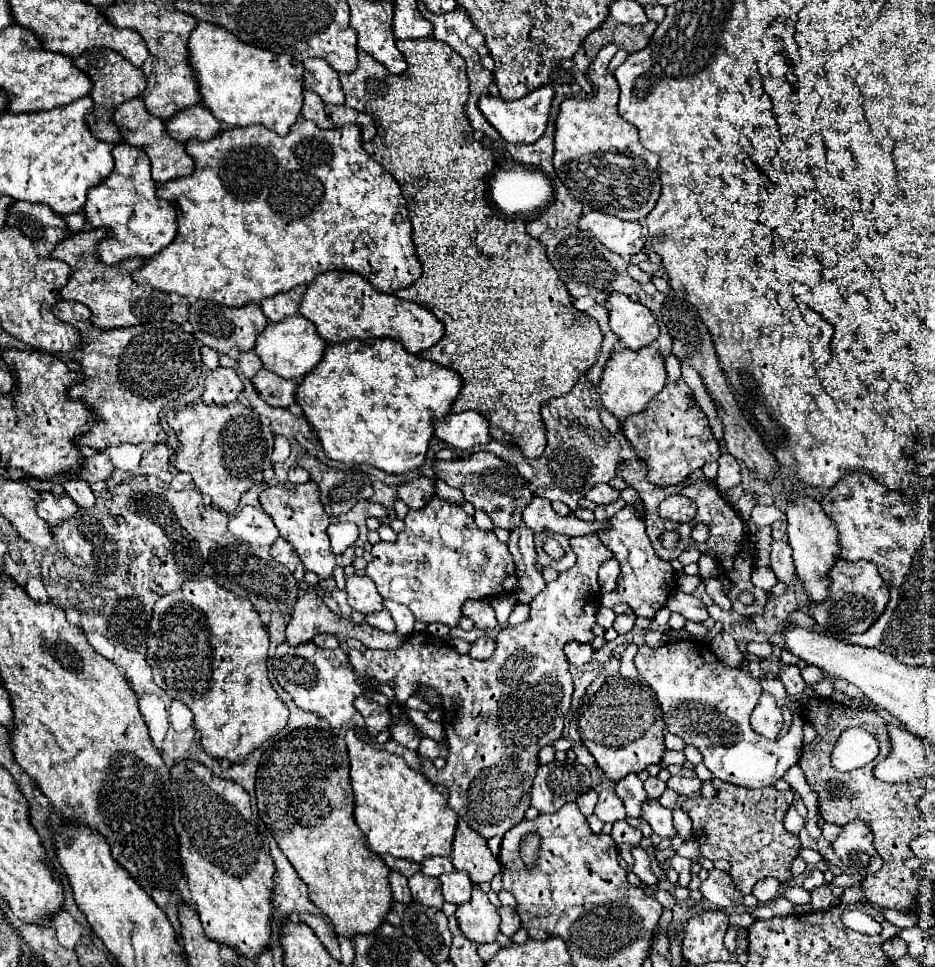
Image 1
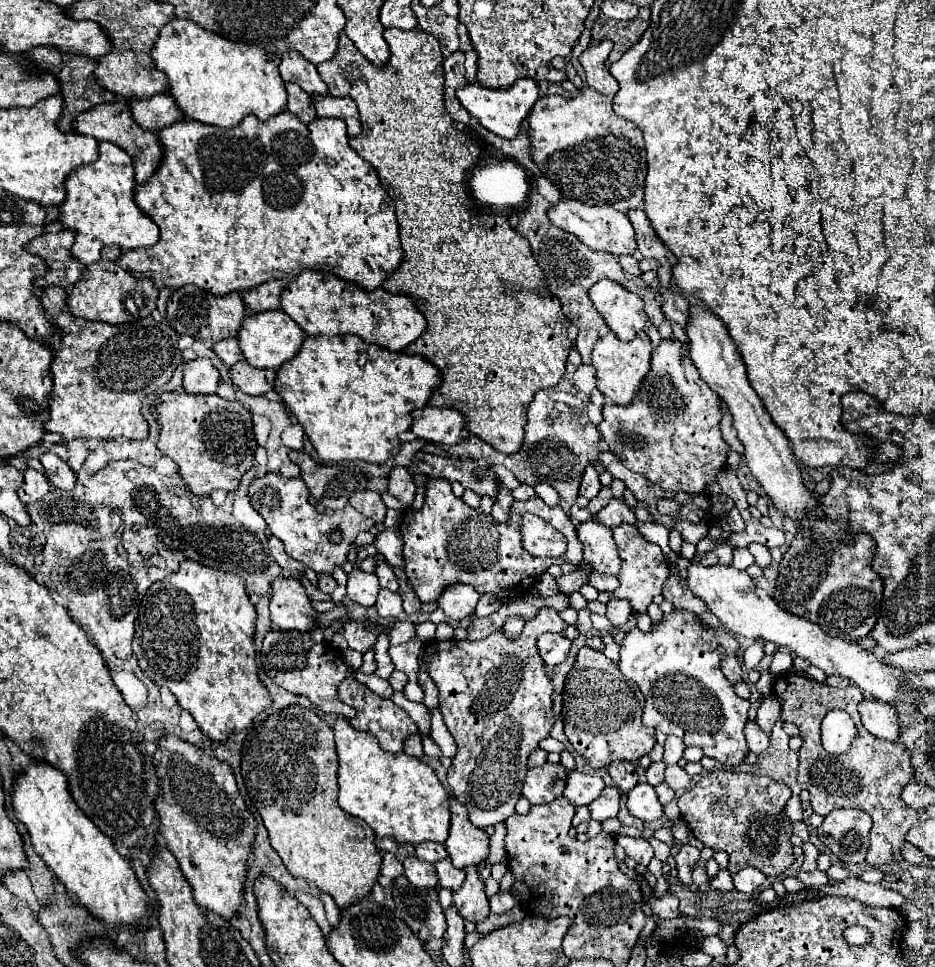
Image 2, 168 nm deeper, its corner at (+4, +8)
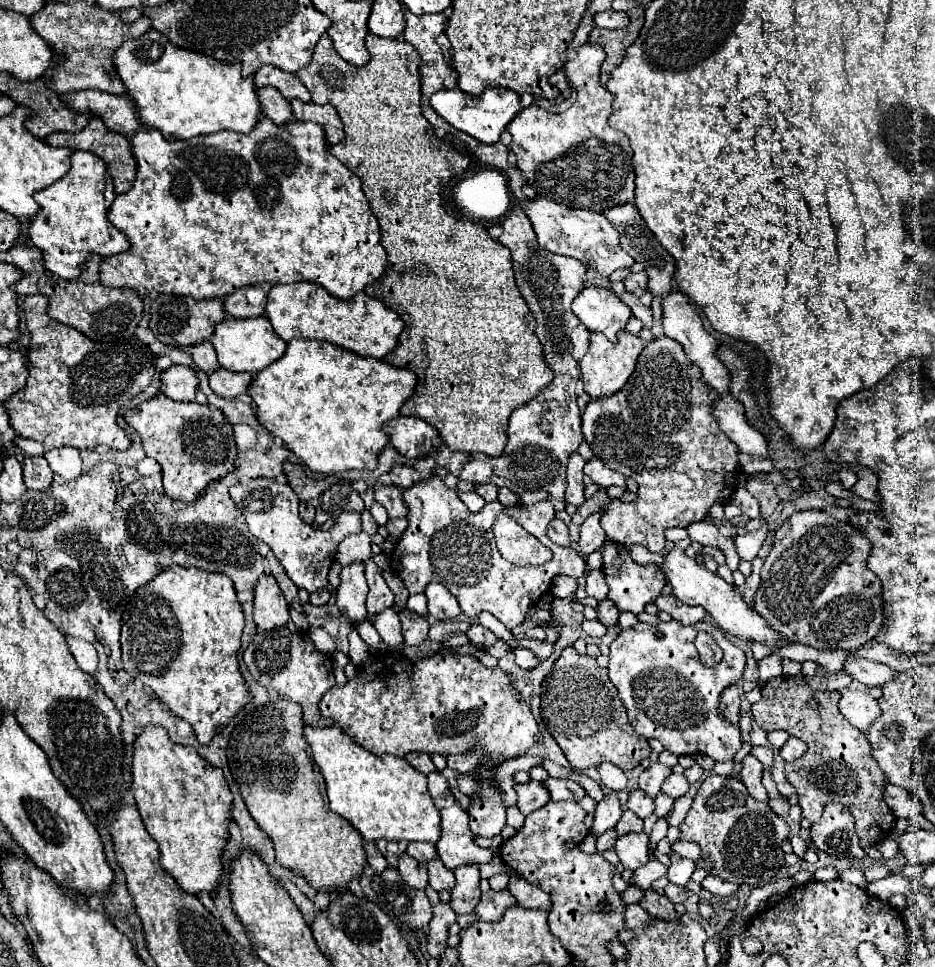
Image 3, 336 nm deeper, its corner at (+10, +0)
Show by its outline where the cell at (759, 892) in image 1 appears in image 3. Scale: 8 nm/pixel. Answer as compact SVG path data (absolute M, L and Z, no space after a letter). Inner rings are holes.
M708 874L708 876L702 880L702 888L708 890L710 894L714 894L714 896L722 896L722 898L734 896L734 894L740 890L738 884L734 884L734 882L726 882L726 880L722 880L720 876L712 876L712 874Z

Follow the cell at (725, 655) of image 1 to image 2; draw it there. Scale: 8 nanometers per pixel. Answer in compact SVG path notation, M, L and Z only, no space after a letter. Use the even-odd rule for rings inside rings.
M722 656L722 672L730 680L732 686L736 686L742 680L742 662L738 656Z

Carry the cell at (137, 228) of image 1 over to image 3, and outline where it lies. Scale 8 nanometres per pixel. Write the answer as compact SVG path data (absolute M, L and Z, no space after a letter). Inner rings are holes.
M80 150L74 152L72 166L64 178L36 192L36 202L42 210L32 220L28 236L44 252L44 266L50 272L66 280L78 278L82 266L92 254L108 258L130 248L126 234L108 220L114 196L114 184L106 162L96 158L92 152Z

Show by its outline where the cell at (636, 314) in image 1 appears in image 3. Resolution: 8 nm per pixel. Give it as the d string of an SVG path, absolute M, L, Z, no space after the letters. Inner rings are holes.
M598 286L584 288L576 296L572 310L590 332L602 332L610 342L616 342L616 334L632 318L632 310L612 290Z

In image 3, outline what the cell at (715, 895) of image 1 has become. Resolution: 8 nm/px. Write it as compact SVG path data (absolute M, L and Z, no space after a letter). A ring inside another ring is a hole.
M678 842L672 850L676 850L678 854L682 854L682 856L694 860L694 862L698 862L698 860L706 860L706 856L702 854L702 848L700 848L698 844L694 844L694 842Z

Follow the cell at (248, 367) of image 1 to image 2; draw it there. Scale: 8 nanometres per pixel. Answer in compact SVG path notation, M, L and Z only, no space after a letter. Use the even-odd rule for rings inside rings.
M226 338L226 340L220 340L220 342L216 342L214 346L212 346L212 350L218 354L218 358L230 368L230 366L234 366L236 362L240 362L244 356L242 356L242 352L240 352L240 348L238 348L238 340L236 338Z

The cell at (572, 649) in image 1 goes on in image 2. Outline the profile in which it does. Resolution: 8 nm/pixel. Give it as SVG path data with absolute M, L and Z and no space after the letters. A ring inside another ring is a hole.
M544 634L538 638L538 652L542 654L544 664L560 664L568 656L570 640L566 640L560 634Z

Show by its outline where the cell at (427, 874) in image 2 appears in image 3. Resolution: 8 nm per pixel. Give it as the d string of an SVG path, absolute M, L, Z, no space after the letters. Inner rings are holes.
M408 854L400 856L400 864L398 864L398 872L404 878L404 882L412 888L420 888L424 890L424 886L428 884L428 874L426 874L426 864L420 864L418 860L410 858Z

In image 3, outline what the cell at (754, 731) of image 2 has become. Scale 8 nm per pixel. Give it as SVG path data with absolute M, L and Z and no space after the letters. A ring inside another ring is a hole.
M748 754L744 760L742 760L742 772L740 772L740 780L746 784L748 792L760 802L768 802L768 793L762 784L760 784L760 778L762 778L762 762L754 756L754 754Z

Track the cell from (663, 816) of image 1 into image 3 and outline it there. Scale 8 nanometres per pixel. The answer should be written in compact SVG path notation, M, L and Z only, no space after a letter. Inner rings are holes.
M632 790L628 796L628 808L638 816L638 818L648 818L654 812L654 800L646 794L638 790Z

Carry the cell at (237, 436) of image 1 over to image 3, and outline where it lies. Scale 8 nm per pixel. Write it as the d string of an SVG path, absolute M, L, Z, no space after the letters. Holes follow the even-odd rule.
M158 396L128 410L124 418L142 436L146 456L162 466L164 490L174 500L194 502L210 482L236 470L238 448L232 424L226 422L226 416L220 410L214 410L208 404L174 402L166 396Z

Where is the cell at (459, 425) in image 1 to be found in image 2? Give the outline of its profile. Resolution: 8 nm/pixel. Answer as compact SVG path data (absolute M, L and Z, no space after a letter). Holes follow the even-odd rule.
M424 406L412 412L410 430L416 438L436 444L458 444L464 432L464 416L454 408Z

